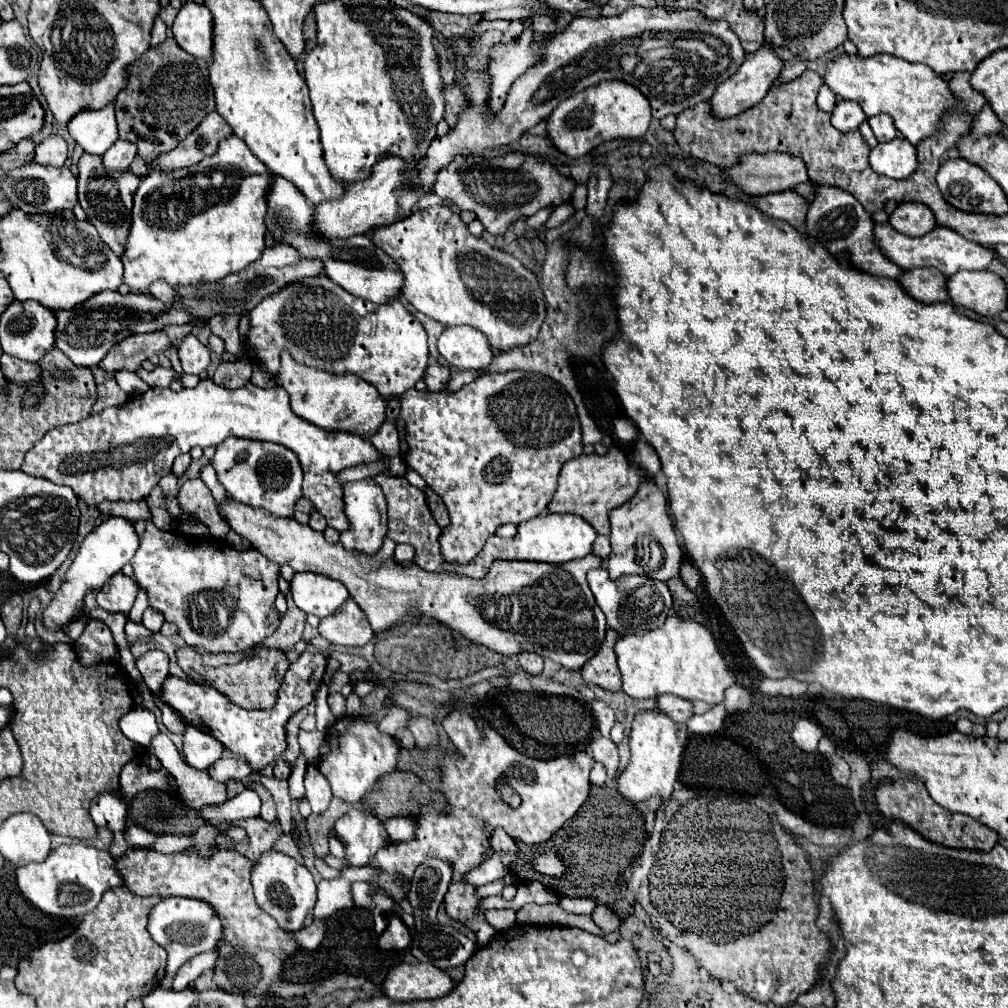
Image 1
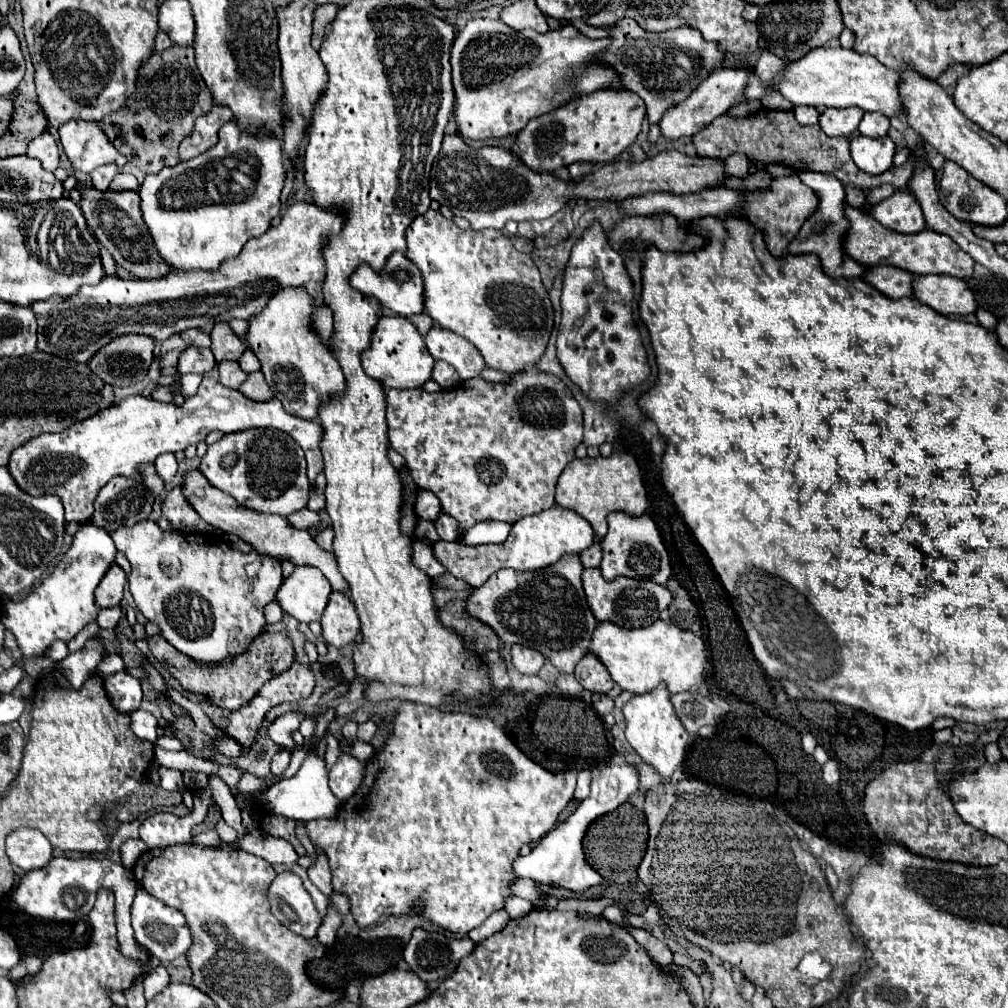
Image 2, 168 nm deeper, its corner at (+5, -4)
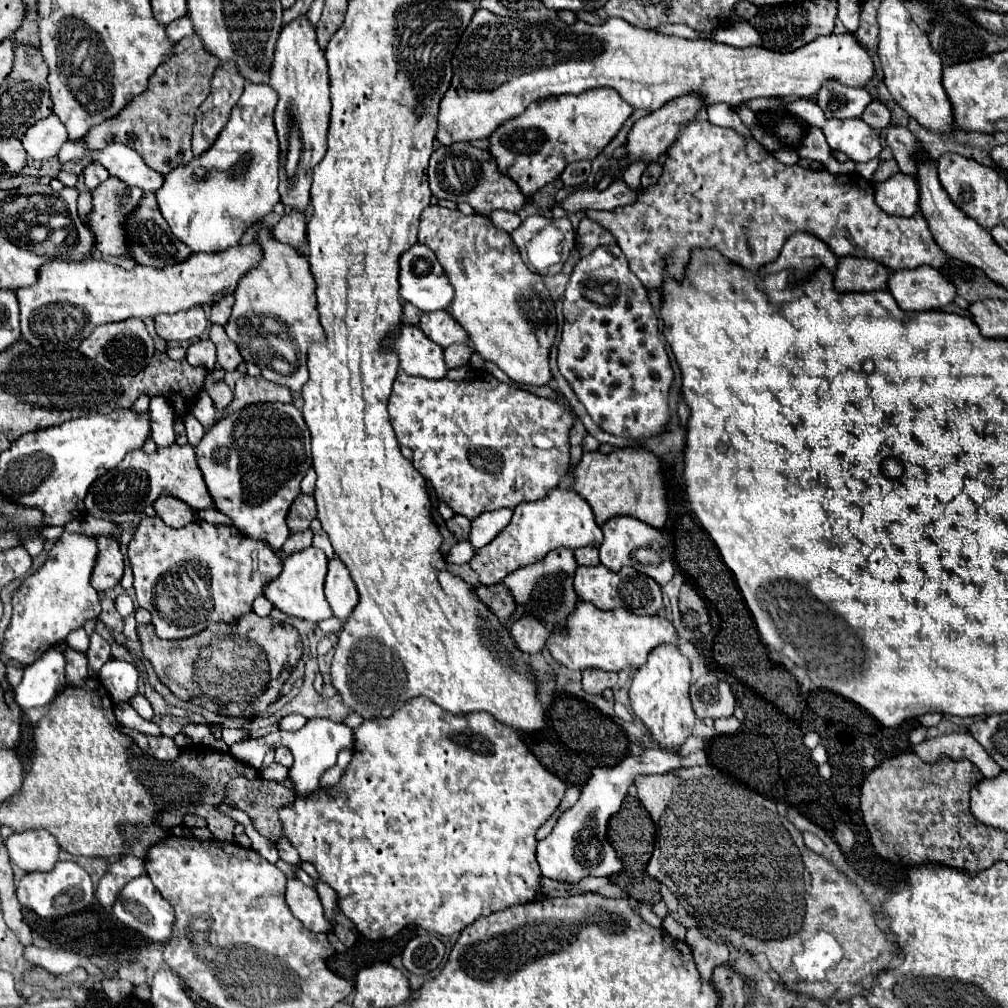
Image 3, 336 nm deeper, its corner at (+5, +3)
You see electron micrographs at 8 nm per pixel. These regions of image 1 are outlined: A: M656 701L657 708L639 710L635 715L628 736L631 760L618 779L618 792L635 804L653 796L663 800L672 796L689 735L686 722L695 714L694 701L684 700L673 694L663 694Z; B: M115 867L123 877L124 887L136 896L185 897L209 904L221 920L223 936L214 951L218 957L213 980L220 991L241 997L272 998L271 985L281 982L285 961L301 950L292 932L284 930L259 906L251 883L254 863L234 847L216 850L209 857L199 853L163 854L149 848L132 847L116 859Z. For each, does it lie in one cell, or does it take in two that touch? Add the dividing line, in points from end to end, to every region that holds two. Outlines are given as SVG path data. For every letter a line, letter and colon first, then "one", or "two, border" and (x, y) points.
A: two, border (658, 706), (660, 711), (674, 721), (685, 723)
B: one

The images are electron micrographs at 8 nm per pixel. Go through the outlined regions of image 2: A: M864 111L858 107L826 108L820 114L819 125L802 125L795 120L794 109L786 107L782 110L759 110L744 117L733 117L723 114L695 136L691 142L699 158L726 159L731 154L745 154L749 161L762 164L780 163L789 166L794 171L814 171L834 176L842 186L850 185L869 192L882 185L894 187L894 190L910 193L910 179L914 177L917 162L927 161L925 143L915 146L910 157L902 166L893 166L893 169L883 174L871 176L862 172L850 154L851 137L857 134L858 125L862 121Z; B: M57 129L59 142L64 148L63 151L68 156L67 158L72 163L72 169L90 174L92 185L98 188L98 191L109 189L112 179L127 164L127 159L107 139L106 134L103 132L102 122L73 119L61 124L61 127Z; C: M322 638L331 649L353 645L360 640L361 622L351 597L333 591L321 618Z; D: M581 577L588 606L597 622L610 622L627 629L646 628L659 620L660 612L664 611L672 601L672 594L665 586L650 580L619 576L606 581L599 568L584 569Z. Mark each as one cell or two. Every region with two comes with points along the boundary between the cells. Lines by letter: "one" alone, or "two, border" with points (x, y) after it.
A: two, border (819, 124), (827, 135), (847, 136), (849, 138)
B: two, border (120, 169), (114, 162), (110, 162), (95, 167), (89, 173)
C: one
D: one

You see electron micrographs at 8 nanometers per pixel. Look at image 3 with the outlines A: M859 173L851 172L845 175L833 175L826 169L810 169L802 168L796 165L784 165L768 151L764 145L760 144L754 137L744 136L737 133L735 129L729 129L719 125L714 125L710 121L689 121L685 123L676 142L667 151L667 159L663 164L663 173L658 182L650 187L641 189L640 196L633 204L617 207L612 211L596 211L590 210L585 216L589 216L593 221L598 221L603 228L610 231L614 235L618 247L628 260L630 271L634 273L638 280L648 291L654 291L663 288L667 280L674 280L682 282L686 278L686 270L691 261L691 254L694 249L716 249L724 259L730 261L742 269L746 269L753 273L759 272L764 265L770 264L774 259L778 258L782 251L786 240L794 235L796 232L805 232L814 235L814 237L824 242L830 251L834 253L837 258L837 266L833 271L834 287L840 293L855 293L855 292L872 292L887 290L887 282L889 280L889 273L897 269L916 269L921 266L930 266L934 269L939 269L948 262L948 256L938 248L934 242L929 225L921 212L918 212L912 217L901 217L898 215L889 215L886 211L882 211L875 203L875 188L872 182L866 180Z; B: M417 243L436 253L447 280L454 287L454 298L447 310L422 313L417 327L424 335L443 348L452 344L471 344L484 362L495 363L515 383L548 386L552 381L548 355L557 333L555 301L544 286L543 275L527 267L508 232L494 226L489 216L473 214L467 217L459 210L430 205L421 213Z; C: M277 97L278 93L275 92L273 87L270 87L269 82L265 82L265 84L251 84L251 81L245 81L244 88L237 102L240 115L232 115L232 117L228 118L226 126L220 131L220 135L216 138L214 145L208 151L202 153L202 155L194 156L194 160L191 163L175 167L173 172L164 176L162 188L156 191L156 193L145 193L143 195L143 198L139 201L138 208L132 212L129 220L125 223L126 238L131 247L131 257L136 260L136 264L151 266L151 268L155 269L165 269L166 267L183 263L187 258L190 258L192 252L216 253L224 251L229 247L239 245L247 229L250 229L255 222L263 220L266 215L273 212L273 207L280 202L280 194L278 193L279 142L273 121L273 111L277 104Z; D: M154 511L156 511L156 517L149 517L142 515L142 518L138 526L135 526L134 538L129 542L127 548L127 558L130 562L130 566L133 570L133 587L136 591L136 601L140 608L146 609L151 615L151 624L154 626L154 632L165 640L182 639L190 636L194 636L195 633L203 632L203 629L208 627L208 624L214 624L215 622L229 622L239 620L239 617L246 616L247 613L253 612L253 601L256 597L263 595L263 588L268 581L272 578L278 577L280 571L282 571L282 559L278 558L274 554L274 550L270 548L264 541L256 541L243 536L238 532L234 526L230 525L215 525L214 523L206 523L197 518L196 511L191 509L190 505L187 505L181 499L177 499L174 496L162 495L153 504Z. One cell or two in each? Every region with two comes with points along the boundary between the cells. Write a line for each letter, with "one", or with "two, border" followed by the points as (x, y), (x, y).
A: two, border (836, 257), (850, 255), (875, 260), (883, 264), (890, 271)
B: two, border (446, 310), (463, 328), (471, 343)
C: two, border (155, 193), (159, 212), (169, 228), (179, 240), (193, 251)
D: two, border (156, 516), (165, 524), (173, 527), (183, 526), (197, 518)

